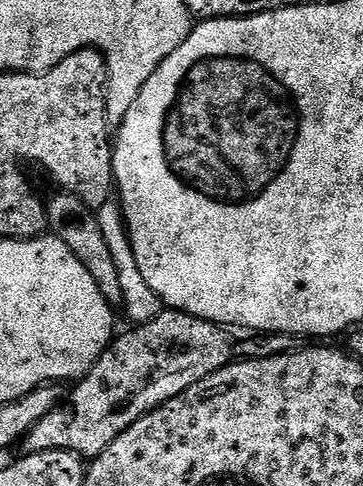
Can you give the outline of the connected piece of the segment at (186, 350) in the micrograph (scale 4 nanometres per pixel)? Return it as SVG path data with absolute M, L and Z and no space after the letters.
M164 308L157 319L146 321L143 325L131 327L128 333L120 332L112 341L110 347L97 359L97 363L86 373L83 380L74 386L71 394L66 394L65 400L55 406L55 410L41 423L33 426L21 442L24 454L44 453L45 451L69 451L78 453L84 459L94 459L103 454L105 447L113 443L133 423L140 421L146 413L152 413L157 407L169 403L177 395L189 391L193 383L201 383L209 375L221 371L236 359L252 357L272 357L282 353L290 353L293 349L292 338L286 333L257 333L243 335L240 341L235 341L236 334L226 325L209 323L205 319L197 319L188 313L176 309Z

